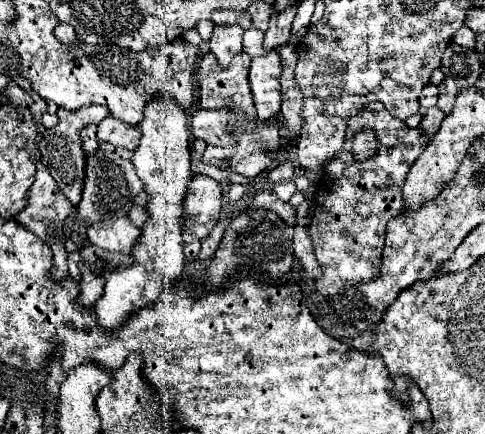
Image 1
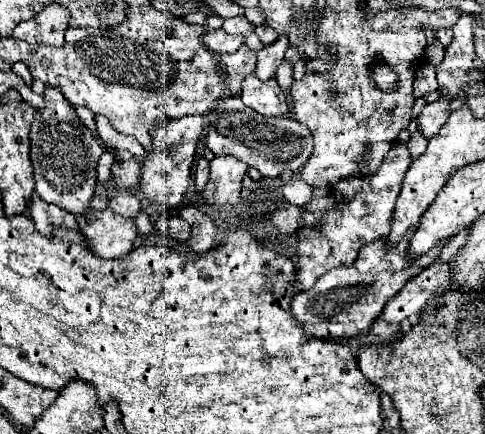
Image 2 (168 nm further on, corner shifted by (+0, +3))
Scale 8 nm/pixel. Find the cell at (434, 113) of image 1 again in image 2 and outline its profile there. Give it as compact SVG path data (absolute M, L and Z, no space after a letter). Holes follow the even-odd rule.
M416 132L416 134L410 138L410 142L408 142L408 150L410 150L412 160L416 160L416 158L426 150L426 144L428 144L428 140L426 140L420 132Z

